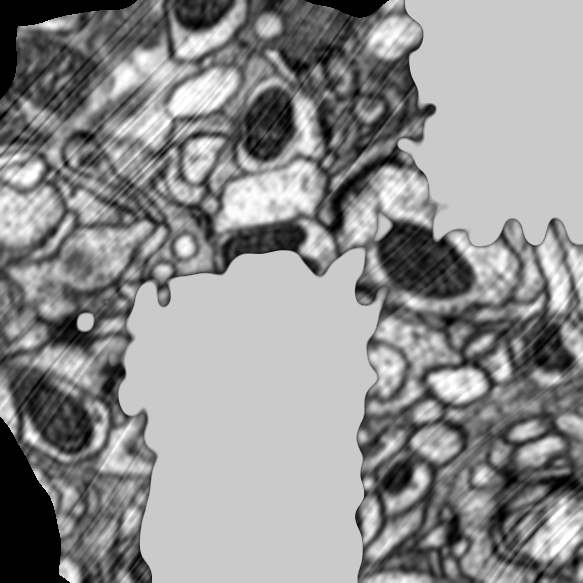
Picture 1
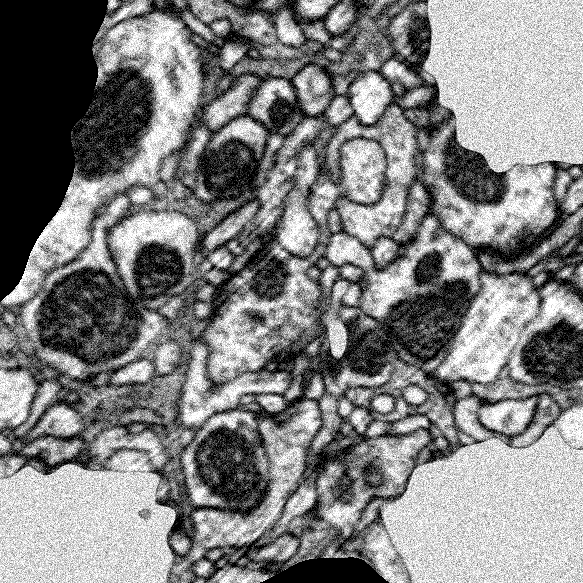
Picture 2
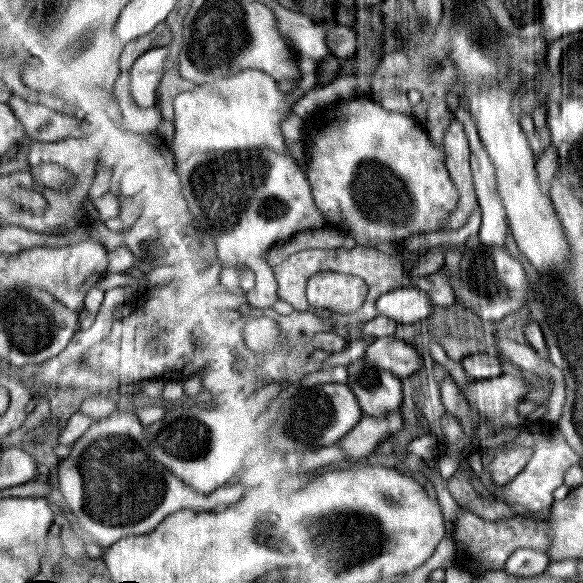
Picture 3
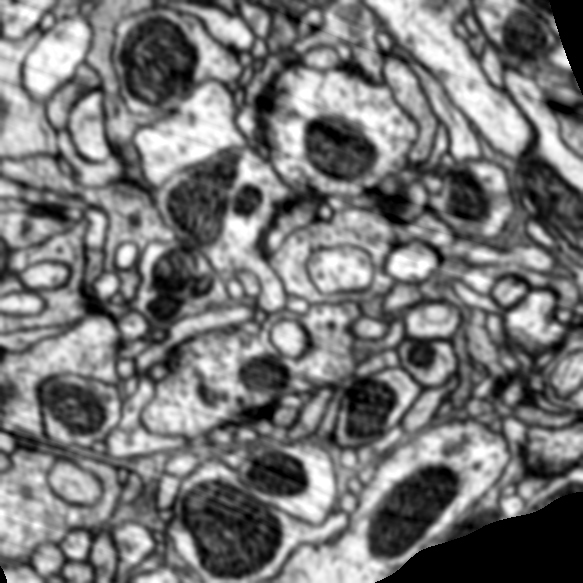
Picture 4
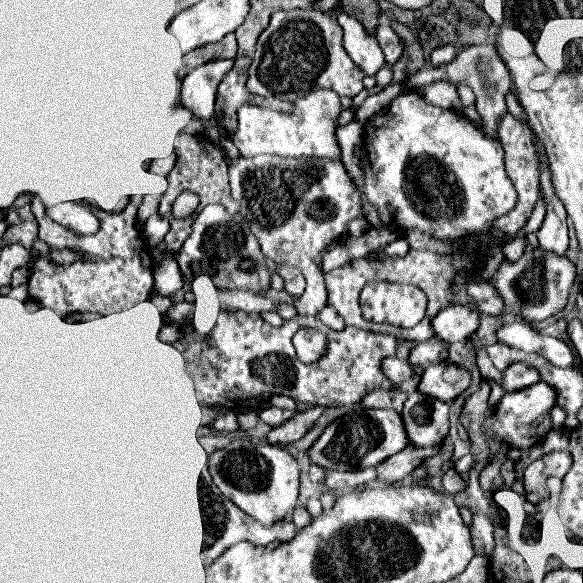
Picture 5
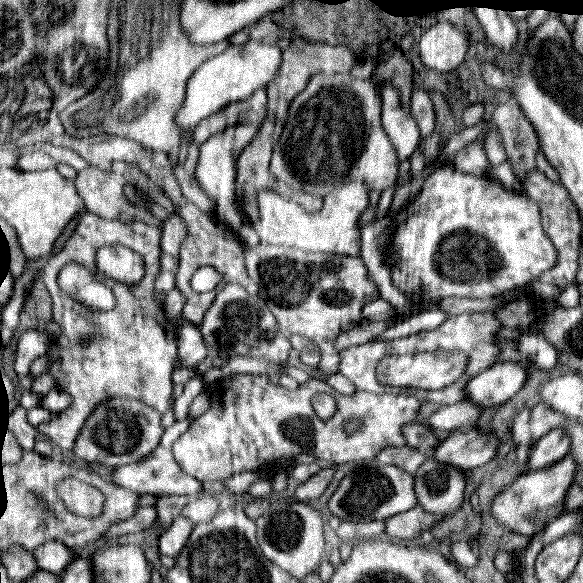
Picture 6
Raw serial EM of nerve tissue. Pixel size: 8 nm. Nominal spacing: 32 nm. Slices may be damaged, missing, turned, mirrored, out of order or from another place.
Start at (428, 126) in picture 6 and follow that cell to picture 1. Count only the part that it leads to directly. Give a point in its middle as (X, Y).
(367, 110)

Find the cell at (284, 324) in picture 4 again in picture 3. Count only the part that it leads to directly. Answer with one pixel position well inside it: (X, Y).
(261, 334)

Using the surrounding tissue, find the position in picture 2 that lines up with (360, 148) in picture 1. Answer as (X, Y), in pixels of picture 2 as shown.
(565, 246)

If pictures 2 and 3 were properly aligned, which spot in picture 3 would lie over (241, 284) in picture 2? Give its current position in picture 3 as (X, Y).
(195, 359)

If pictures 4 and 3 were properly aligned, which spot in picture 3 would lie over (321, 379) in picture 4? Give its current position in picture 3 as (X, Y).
(271, 375)

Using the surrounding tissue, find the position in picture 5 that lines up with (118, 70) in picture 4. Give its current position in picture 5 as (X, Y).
(258, 51)

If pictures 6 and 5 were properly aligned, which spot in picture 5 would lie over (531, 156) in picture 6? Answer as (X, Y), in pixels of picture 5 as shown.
(499, 96)

